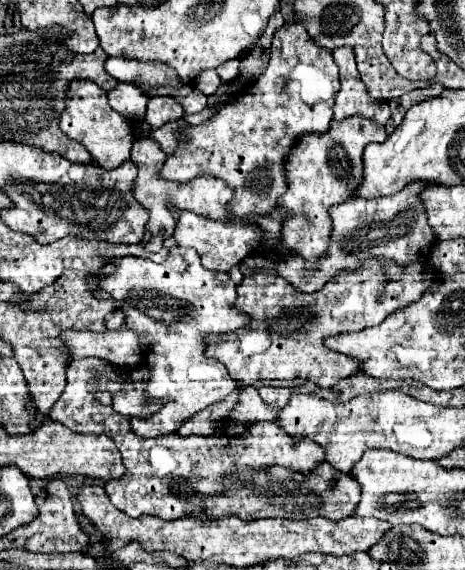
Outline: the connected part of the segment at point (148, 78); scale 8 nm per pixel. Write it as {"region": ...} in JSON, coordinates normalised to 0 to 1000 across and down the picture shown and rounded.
{"region":[[[232,102],[224,123],[258,144],[292,147],[305,161],[318,161],[318,154],[327,151],[374,151],[374,154],[391,151],[374,123],[344,109],[301,112],[292,105],[271,105],[271,102]]]}

